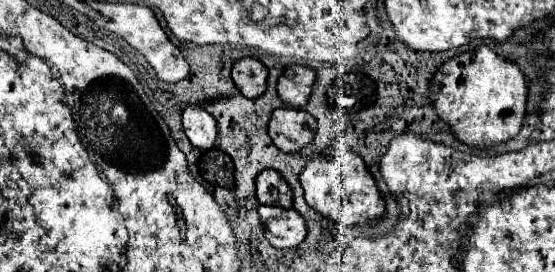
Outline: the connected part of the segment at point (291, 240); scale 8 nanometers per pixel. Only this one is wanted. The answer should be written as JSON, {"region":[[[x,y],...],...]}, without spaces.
{"region":[[[259,205],[259,215],[265,227],[267,241],[277,249],[293,249],[307,235],[305,219],[295,209],[283,209],[277,205]]]}

